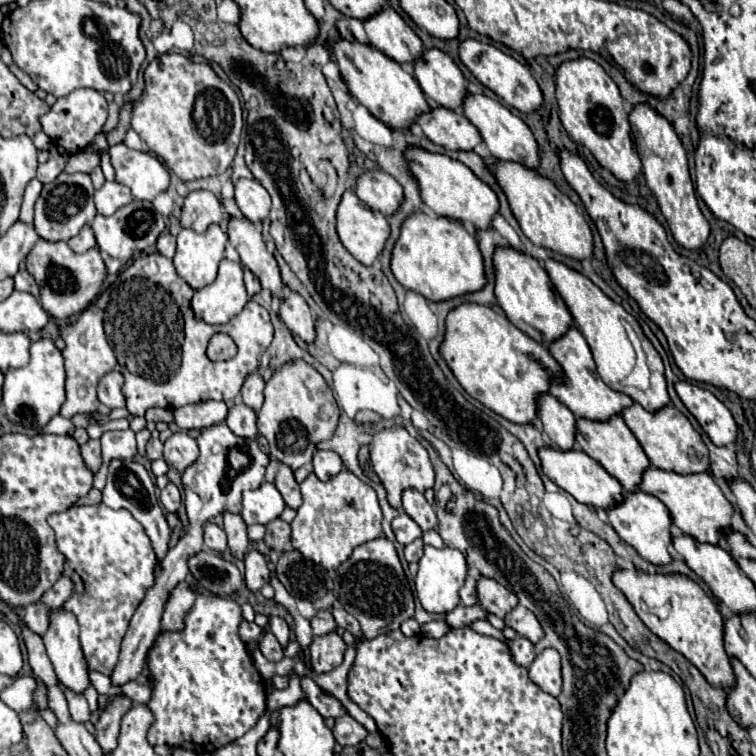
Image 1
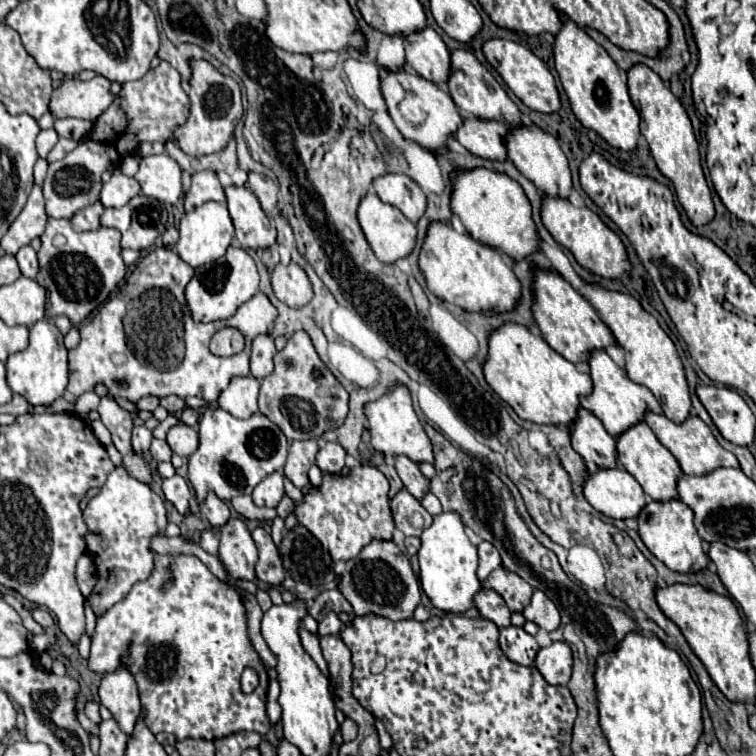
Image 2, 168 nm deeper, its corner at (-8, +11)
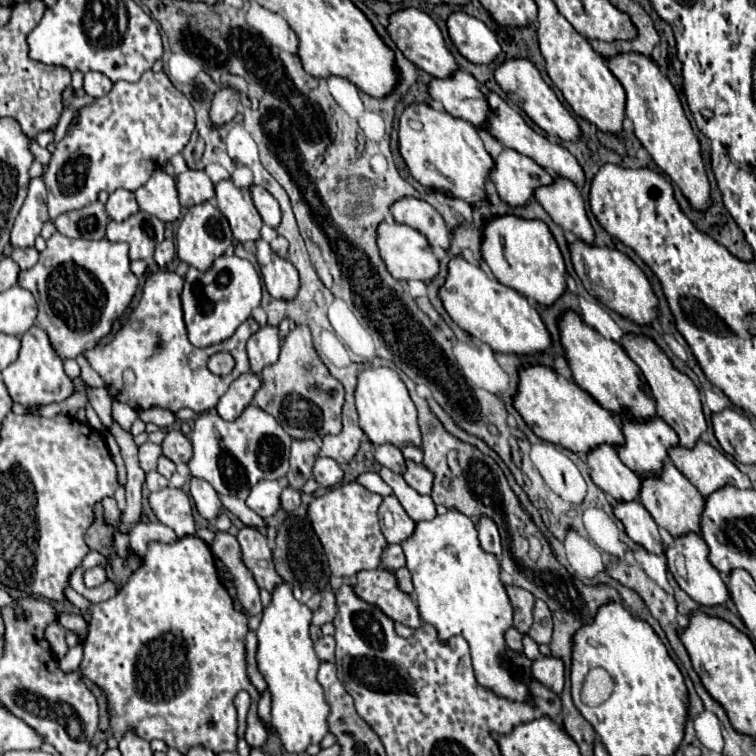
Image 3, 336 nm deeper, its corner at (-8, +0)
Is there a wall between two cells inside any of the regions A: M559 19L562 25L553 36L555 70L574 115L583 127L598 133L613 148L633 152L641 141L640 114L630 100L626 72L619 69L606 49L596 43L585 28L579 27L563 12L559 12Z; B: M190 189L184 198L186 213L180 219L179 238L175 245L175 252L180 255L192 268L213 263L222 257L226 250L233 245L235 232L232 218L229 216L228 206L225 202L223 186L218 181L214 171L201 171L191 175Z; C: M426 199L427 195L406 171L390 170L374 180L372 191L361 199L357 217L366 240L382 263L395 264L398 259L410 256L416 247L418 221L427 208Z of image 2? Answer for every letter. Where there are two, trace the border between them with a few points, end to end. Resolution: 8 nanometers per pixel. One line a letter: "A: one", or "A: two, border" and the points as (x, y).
A: one
B: two, border (225, 203), (207, 200), (186, 212)
C: two, border (372, 191), (385, 202), (393, 204), (416, 224)

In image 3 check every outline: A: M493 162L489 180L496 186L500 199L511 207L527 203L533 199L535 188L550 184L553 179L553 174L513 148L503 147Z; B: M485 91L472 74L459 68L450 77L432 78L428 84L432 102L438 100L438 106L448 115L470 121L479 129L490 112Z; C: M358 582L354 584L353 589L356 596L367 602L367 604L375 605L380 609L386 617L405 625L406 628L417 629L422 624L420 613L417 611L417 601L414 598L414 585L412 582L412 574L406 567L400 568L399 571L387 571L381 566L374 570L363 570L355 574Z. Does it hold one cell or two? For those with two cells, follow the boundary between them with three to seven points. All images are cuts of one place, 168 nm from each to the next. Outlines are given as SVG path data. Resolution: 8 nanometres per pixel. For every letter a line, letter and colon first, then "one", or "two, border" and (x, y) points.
A: one
B: one
C: two, border (395, 573), (397, 586), (413, 596)

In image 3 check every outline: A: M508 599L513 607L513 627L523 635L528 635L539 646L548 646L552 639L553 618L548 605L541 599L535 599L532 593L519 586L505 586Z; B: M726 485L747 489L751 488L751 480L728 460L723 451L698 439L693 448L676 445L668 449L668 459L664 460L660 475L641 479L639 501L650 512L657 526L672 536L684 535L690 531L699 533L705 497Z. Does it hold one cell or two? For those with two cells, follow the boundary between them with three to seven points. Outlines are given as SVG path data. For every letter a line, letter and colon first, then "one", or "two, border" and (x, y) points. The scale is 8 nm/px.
A: two, border (535, 599), (532, 608), (532, 620), (527, 629), (527, 634)
B: two, border (669, 458), (673, 465), (704, 497)

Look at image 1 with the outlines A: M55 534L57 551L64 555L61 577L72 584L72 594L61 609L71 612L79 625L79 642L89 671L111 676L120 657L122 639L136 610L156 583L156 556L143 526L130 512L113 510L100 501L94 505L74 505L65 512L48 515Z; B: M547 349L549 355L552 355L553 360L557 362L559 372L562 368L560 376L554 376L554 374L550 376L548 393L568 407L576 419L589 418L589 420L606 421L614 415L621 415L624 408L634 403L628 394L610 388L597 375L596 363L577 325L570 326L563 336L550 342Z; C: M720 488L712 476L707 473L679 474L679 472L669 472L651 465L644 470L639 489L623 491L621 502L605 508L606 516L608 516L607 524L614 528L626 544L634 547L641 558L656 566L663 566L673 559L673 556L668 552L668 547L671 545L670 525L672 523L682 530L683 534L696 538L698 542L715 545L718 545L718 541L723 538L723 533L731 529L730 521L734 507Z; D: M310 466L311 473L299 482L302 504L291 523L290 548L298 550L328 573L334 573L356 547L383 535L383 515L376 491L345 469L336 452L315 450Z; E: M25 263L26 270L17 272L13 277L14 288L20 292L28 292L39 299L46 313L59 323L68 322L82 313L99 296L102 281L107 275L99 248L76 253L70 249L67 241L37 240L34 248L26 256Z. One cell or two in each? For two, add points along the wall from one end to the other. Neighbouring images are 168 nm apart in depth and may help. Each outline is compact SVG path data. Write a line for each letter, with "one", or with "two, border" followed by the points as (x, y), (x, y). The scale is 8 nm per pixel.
A: one
B: one
C: two, border (639, 489), (653, 495), (665, 507), (673, 522)
D: two, border (344, 468), (326, 481), (320, 479), (312, 469)
E: two, border (26, 269), (39, 288), (39, 298)

